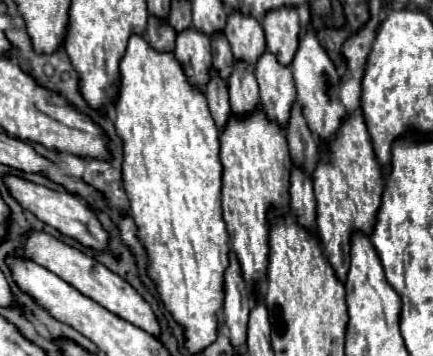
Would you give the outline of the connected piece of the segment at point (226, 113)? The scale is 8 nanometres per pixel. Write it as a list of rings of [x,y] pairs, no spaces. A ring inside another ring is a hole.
[[[212,71],[212,81],[206,87],[206,99],[208,99],[212,119],[214,119],[216,127],[218,127],[218,131],[222,133],[228,119],[230,119],[230,103],[228,103],[226,81],[222,77],[218,77],[216,71]]]

